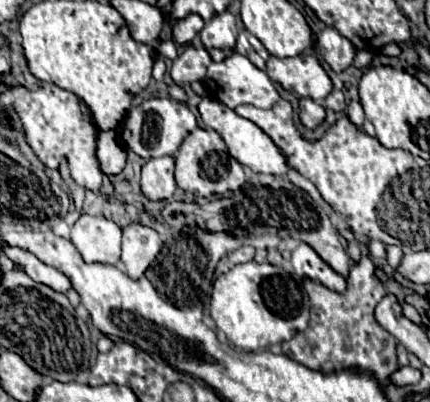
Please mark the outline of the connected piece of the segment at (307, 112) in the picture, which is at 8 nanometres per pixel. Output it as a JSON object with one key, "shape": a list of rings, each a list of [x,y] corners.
{"shape":[[[305,97],[299,101],[299,119],[307,129],[317,129],[325,121],[325,109],[313,99]]]}

